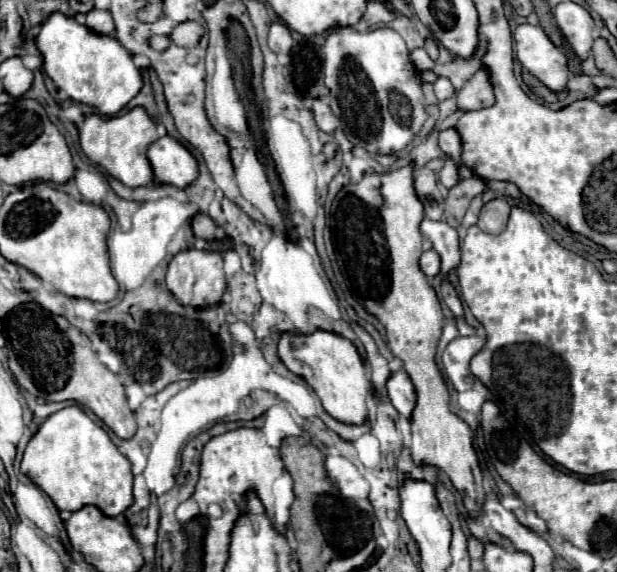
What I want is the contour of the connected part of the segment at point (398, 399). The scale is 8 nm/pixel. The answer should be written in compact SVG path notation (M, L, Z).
M405 369L391 373L391 377L387 381L387 393L389 393L389 399L393 401L395 409L399 411L399 415L409 419L411 411L415 407L415 389L413 389L413 383Z

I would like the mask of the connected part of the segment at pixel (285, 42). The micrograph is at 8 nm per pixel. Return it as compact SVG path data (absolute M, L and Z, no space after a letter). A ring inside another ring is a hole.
M273 23L269 29L269 47L273 53L289 53L293 47L291 31L283 23Z

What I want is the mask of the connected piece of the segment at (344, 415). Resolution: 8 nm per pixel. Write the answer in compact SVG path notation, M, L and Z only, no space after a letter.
M315 331L313 335L283 333L279 341L279 357L289 371L303 377L323 403L323 409L345 425L363 425L367 419L367 395L373 393L373 385L367 379L367 371L355 345L335 333Z

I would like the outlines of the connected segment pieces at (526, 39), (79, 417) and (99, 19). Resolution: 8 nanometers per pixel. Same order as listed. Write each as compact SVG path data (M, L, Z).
M523 23L513 33L519 63L555 93L569 81L567 57L549 41L539 25Z
M79 405L65 407L53 415L49 415L39 431L33 435L29 441L23 461L21 461L21 473L27 475L37 487L41 487L55 507L59 511L79 511L85 505L95 505L109 517L121 515L131 503L133 503L133 473L131 473L131 463L125 455L119 453L115 443L109 439L107 431L97 425Z
M89 11L87 13L87 27L97 31L97 33L103 33L103 35L113 35L115 31L115 23L113 23L113 17L109 11Z

